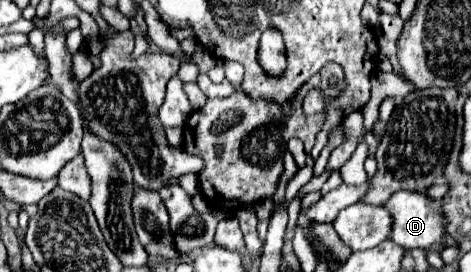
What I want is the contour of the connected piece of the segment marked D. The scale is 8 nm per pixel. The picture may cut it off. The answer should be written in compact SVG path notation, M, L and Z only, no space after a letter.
M399 190L395 192L385 206L389 208L389 212L393 214L393 230L391 230L391 240L399 246L403 246L405 250L411 248L425 248L429 250L431 246L439 244L441 238L445 236L445 228L447 228L447 218L443 216L441 208L433 208L431 200L427 194L421 192L407 192L407 190Z

